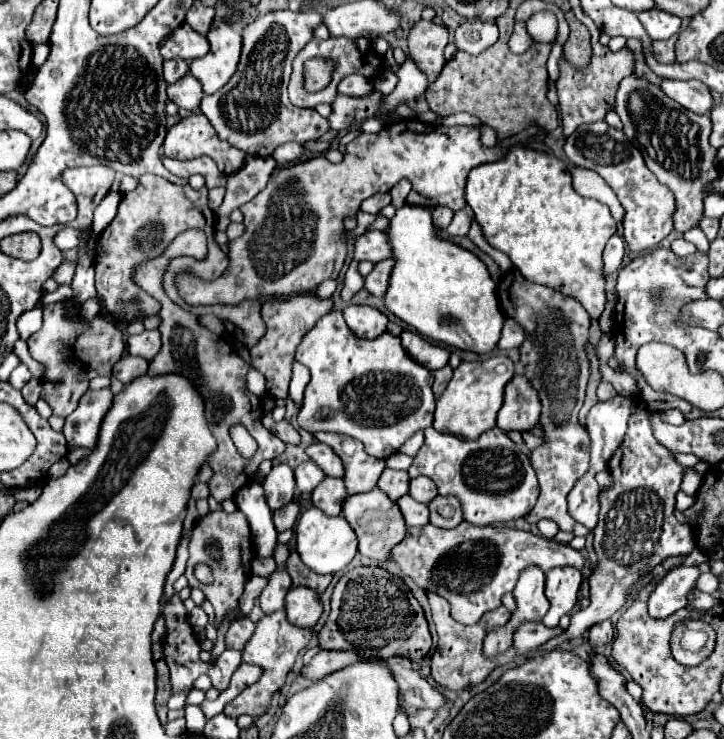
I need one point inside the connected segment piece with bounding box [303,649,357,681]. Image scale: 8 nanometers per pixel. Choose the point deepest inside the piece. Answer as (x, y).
(324, 662)

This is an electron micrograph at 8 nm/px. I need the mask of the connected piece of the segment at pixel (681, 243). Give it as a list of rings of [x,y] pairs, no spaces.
[[[677,237],[677,239],[671,243],[671,249],[673,249],[673,253],[675,253],[677,257],[685,257],[685,255],[691,255],[691,253],[697,251],[697,247],[695,247],[693,243],[685,241],[683,237]]]

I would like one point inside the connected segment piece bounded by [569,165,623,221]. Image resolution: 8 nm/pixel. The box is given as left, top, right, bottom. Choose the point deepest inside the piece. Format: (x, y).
(588, 183)

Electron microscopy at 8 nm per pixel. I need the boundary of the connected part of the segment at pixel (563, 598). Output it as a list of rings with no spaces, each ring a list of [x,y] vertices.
[[[555,567],[547,573],[545,595],[551,603],[549,613],[543,617],[543,623],[547,623],[547,627],[559,625],[559,619],[573,609],[573,605],[577,603],[581,579],[581,573],[573,567]]]

